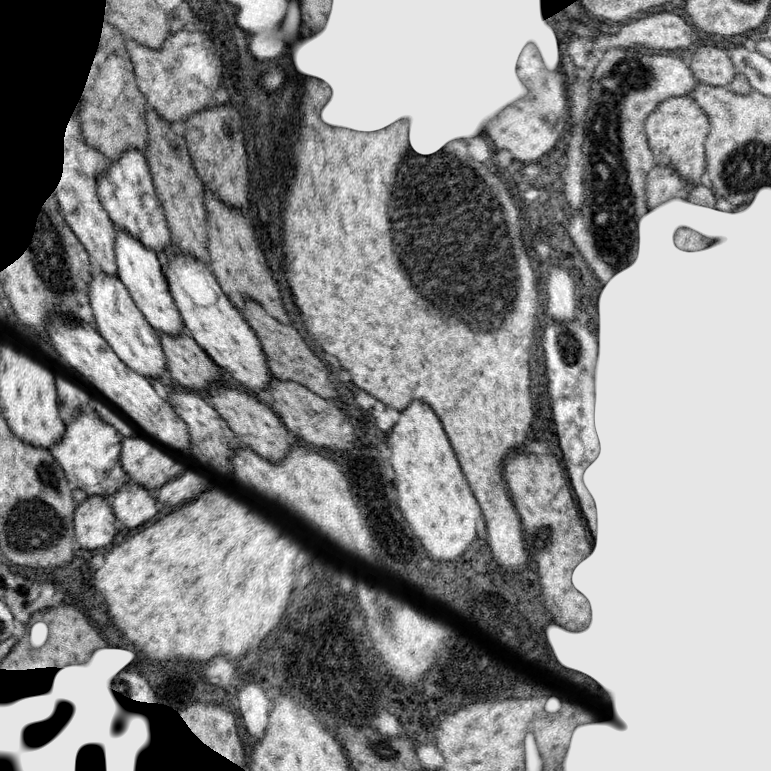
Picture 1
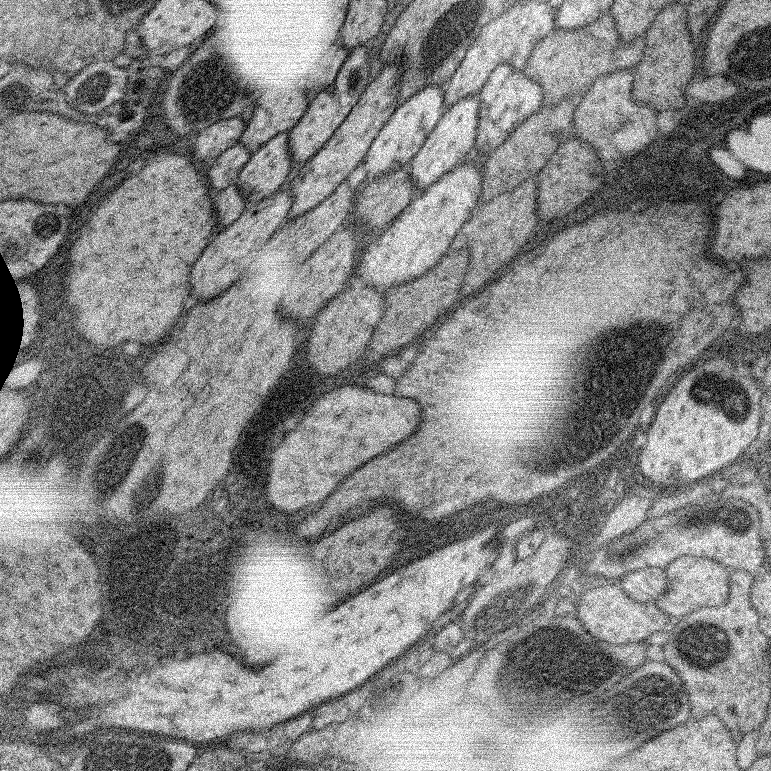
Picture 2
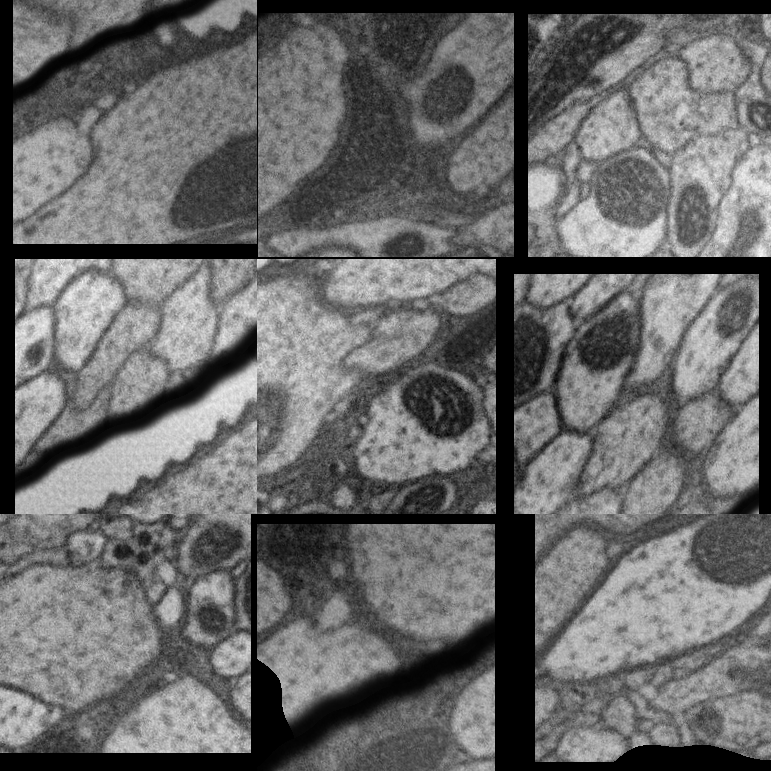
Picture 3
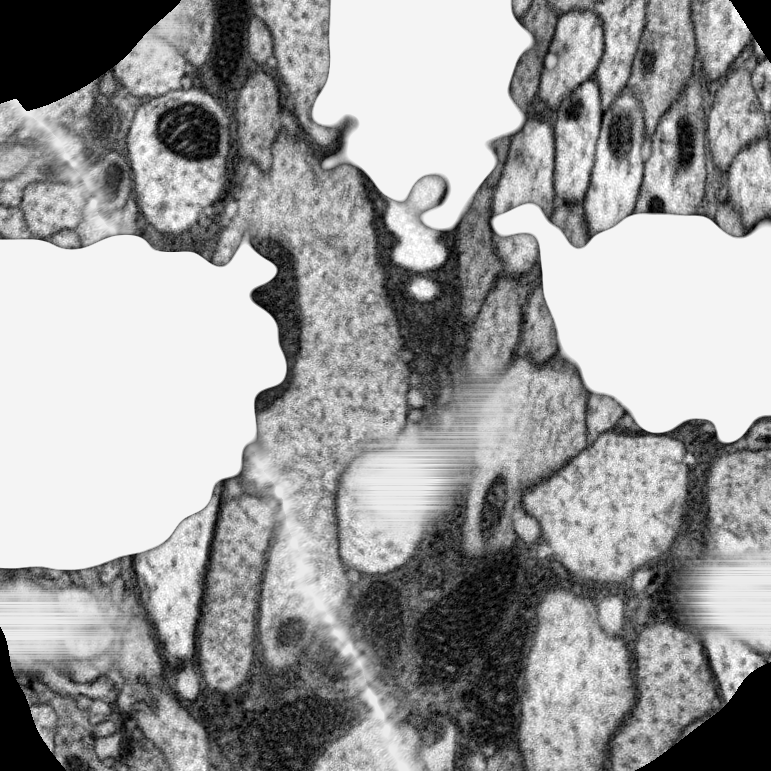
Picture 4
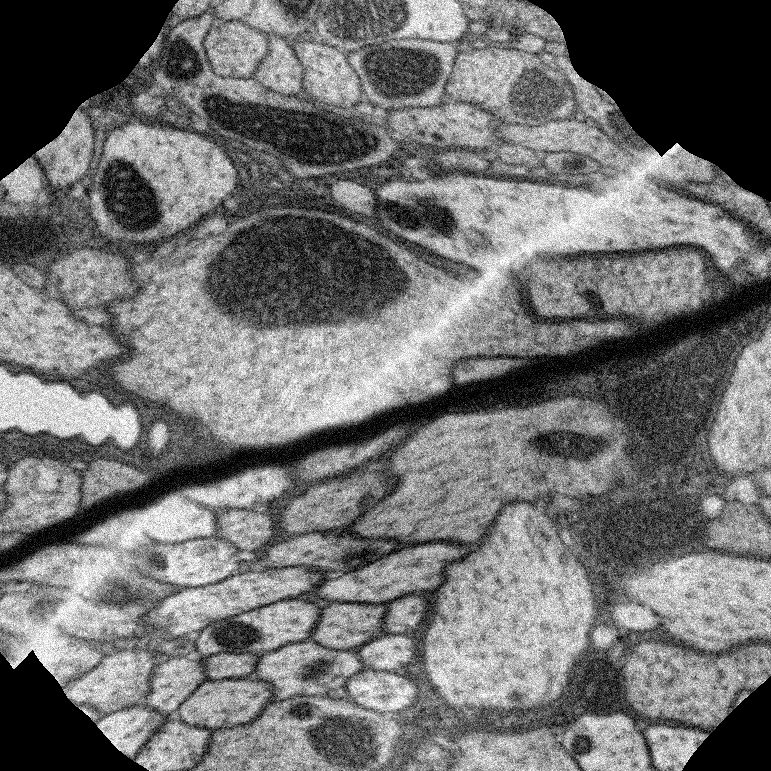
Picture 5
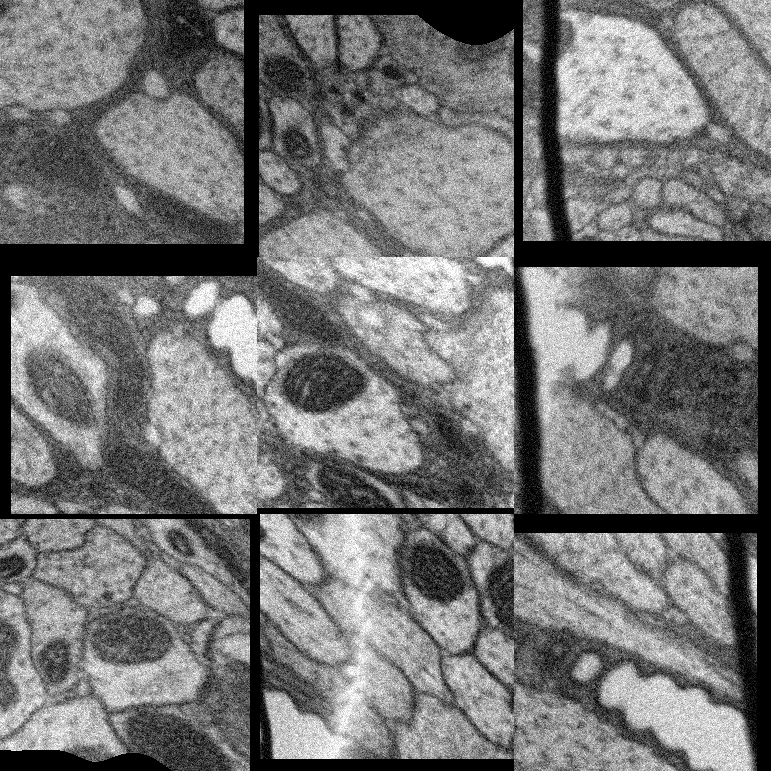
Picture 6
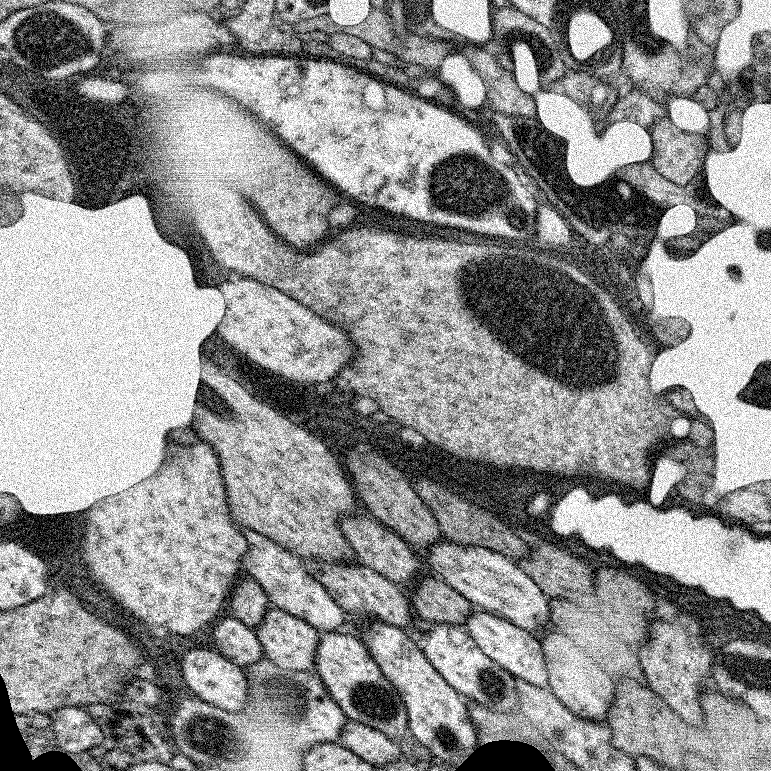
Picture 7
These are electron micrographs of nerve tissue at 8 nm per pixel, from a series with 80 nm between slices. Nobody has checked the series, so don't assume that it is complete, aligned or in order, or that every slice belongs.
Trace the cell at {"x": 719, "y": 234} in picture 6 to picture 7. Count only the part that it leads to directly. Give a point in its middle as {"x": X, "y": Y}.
{"x": 298, "y": 0}

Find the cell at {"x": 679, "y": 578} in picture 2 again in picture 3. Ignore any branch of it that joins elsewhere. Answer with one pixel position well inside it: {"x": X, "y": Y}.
{"x": 716, "y": 64}

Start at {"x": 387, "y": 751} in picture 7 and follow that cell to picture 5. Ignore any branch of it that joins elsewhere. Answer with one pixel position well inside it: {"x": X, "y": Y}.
{"x": 219, "y": 667}

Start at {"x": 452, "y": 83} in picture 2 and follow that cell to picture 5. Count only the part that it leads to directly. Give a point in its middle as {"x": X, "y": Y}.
{"x": 46, "y": 557}

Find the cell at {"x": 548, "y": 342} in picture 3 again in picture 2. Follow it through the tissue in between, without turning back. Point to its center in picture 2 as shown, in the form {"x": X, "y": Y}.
{"x": 280, "y": 107}

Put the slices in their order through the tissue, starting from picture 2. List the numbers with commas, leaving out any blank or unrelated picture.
2, 1, 5, 7, 4, 3, 6

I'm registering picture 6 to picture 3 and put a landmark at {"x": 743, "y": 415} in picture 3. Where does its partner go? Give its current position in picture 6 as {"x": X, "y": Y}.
{"x": 313, "y": 606}

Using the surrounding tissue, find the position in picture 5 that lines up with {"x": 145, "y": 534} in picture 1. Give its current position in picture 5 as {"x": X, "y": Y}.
{"x": 439, "y": 653}

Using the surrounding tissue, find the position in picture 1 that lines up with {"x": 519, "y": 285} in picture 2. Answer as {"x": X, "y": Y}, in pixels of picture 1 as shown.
{"x": 305, "y": 281}

